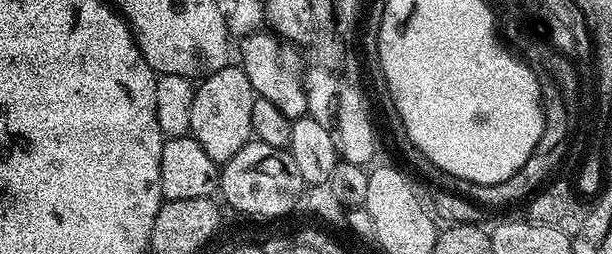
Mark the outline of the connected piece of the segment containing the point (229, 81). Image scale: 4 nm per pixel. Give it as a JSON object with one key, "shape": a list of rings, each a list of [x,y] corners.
{"shape":[[[239,65],[222,67],[196,86],[193,110],[189,112],[189,134],[205,153],[209,153],[209,157],[213,157],[216,165],[229,162],[244,145],[252,142],[251,122],[256,98],[249,77]]]}

